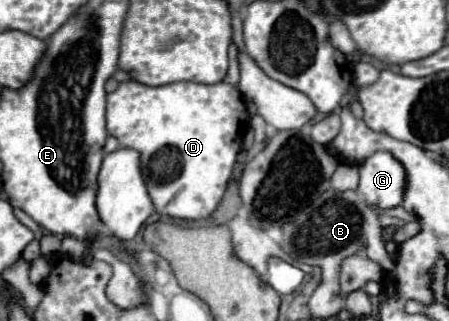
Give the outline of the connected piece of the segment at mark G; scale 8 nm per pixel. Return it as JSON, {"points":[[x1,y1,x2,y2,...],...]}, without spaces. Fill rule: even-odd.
{"points":[[374,152,360,166,358,192,368,204,378,208,394,208,402,204,406,174,402,164,390,152]]}

